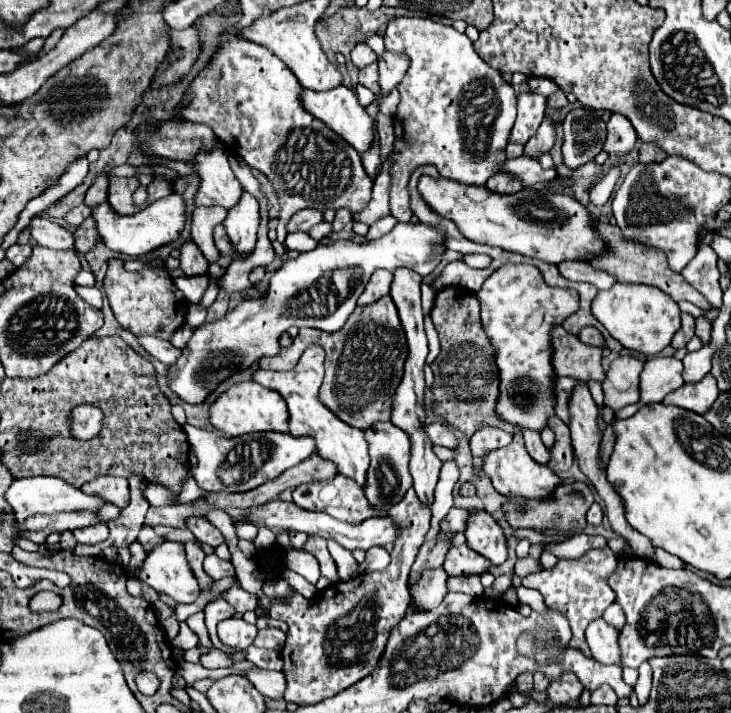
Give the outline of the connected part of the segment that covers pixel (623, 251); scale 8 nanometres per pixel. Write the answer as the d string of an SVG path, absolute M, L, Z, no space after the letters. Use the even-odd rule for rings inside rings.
M599 222L597 234L599 234L599 238L603 238L603 242L607 242L607 254L603 254L603 258L595 258L595 262L587 262L589 266L595 266L595 270L603 270L603 272L611 274L613 278L617 278L617 282L635 282L635 284L655 286L655 288L663 290L665 294L669 294L675 302L687 300L687 302L693 302L695 306L699 306L703 310L711 308L707 304L707 300L689 282L685 282L685 278L681 274L673 272L667 266L667 258L665 258L665 254L661 250L647 248L647 246L641 246L637 242L627 242L627 238L621 236L619 228L611 226L611 224Z

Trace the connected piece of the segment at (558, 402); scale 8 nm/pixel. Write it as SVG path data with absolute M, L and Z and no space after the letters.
M555 376L555 384L553 384L553 390L555 390L555 414L567 424L569 422L569 414L567 414L567 402L569 402L569 394L575 386L575 378L561 378L561 376Z

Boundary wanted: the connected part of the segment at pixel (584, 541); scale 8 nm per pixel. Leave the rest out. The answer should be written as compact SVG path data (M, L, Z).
M569 534L563 542L543 542L543 550L555 554L559 560L575 560L589 550L607 546L607 538L589 534Z

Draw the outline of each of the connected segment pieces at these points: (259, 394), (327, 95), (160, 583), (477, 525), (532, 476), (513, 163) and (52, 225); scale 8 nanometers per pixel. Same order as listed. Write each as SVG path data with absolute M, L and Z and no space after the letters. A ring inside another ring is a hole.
M239 382L217 396L217 400L209 406L209 422L211 426L225 436L241 436L251 432L267 432L279 430L287 432L287 406L279 392L259 386L257 382Z
M337 86L335 90L327 90L327 92L313 92L307 88L301 88L301 104L303 108L315 116L317 120L325 122L335 134L339 134L341 138L345 138L359 154L363 154L371 142L373 142L373 122L367 116L365 108L357 102L355 94L351 92L351 88L347 86Z
M161 542L147 552L143 564L128 574L147 582L159 594L167 594L175 602L195 602L199 596L199 584L187 564L183 544L179 542Z
M469 510L465 526L467 546L477 554L491 560L491 564L503 564L507 558L507 546L501 526L485 510Z
M515 432L515 438L509 446L493 450L491 454L483 456L483 472L487 474L487 478L493 482L493 488L499 494L517 494L517 496L525 496L525 498L547 498L553 488L559 484L559 476L553 474L547 466L537 464L525 450L523 438L519 432Z
M519 156L519 158L511 158L511 160L505 160L503 166L499 168L499 172L507 172L507 174L515 174L519 180L521 180L521 186L527 188L527 186L535 186L543 180L553 180L557 176L555 168L551 170L543 170L539 160L535 158L529 158L529 156Z
M35 216L29 222L29 232L31 238L45 248L53 248L53 250L69 250L73 248L73 236L69 230L65 230L63 226L59 226L53 220L47 220L43 216Z

